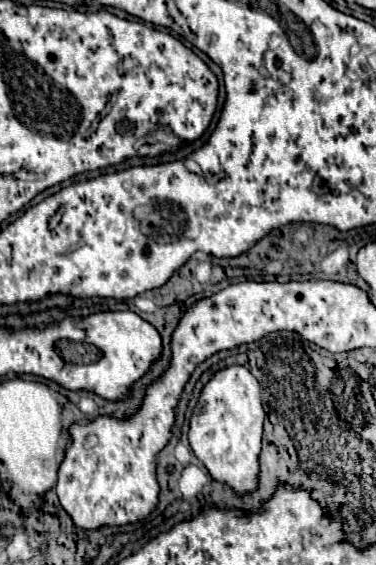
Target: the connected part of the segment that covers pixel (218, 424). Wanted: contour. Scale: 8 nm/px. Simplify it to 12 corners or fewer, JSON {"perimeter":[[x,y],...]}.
{"perimeter":[[257,379],[205,385],[189,443],[239,497],[259,489],[265,411]]}

